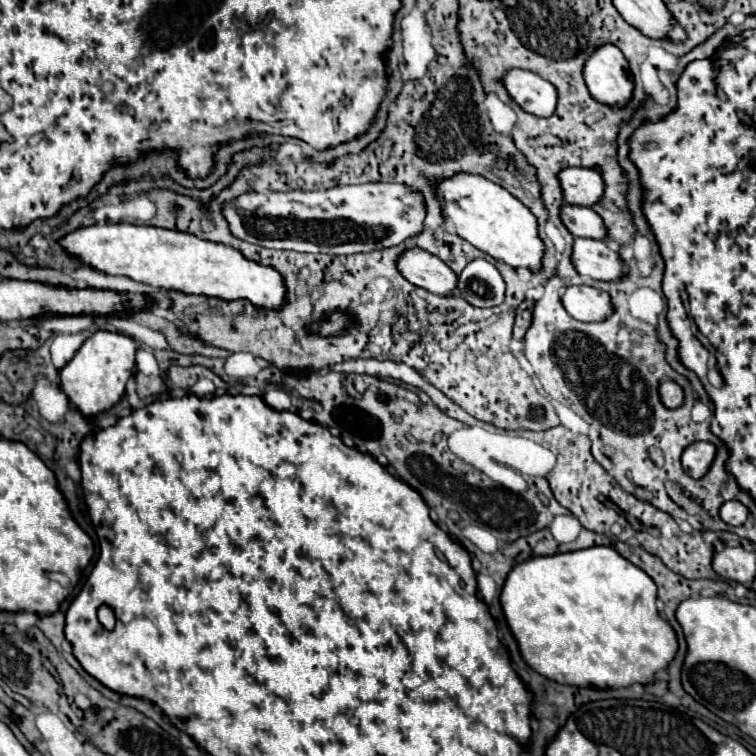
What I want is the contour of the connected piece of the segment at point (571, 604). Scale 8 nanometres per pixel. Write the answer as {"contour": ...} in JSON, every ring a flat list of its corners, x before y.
{"contour":[[593,546,593,548,575,550,575,552,567,552,567,554,555,554,555,556,535,556,527,562,517,564,509,572,503,592,501,592,501,604,503,604,507,624,519,642,519,650,521,650,521,656,525,658,525,662,549,680,555,680,559,684,569,684,569,686,581,686,581,688,623,688,623,686,631,686,635,682,651,684,655,680,655,674,665,670,675,660,675,654,679,650,677,634,671,628,671,624,659,616,655,600,657,600,655,582,643,570,639,570,635,564,627,562,617,550,613,550,609,546]]}

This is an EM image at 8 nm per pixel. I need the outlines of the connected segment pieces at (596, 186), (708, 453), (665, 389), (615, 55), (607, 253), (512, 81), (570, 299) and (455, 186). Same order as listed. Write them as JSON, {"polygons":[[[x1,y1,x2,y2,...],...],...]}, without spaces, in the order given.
{"polygons":[[[565,168,559,174,563,196,567,204,593,206,603,198,605,182,599,170,591,168]],[[693,442,683,452,683,458,681,458,685,472,695,480,703,478,709,472,711,462,715,460,715,454,717,454,715,444,711,444,711,442]],[[673,380,663,382,659,392,661,392,661,400,667,408,679,408,683,404,683,388,679,384,675,384]],[[605,44,595,50,585,62,585,84,591,96,611,108,625,108,633,96,633,76,621,50,613,44]],[[575,238,573,264,579,274,605,282,615,282,625,274,623,260,603,240]],[[509,70,503,78,511,98,535,116,551,116,557,108,557,90,529,70]],[[569,286,561,300,565,310,581,322,603,322,611,316,611,296,591,286]],[[457,174,439,184,437,196,443,202,443,216,449,218,455,224,457,234,475,248,511,268,527,268,533,272,541,270,545,244,539,238,537,218,505,188,483,176]]]}

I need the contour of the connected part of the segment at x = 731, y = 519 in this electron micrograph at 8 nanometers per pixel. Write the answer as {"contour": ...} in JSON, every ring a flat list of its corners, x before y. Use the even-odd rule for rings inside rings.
{"contour":[[725,502,723,506,721,506,721,518,729,524,729,526,741,526,741,524,745,524,745,520,747,520,747,516,749,516,749,510,741,504,741,502]]}

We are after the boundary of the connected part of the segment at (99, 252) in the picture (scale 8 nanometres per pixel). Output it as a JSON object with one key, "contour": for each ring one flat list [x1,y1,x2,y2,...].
{"contour":[[125,222,95,224,67,234,61,238,61,246,69,254,79,256,83,264,91,268,97,268,111,276,127,276,135,282,143,282,155,288,215,296,223,300,247,298,257,308,269,310,277,310,285,302,287,290,277,270,243,258,243,254,235,248,201,240,193,234]]}

